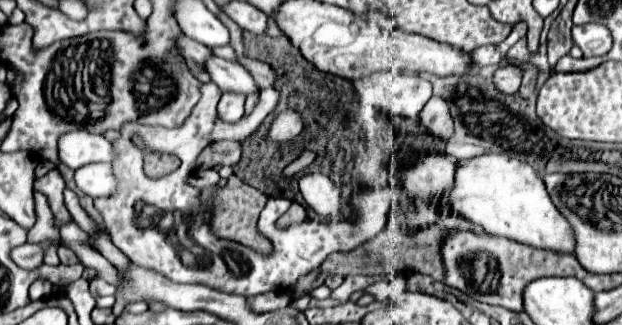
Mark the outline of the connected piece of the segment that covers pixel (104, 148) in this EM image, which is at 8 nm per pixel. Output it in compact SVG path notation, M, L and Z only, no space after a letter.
M74 130L58 138L58 158L68 168L76 170L92 162L112 162L114 154L110 154L110 142L104 136Z

